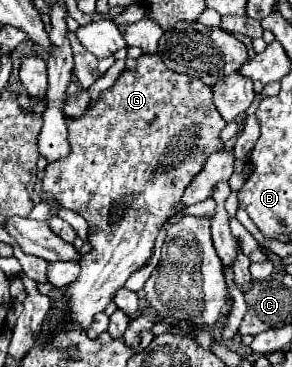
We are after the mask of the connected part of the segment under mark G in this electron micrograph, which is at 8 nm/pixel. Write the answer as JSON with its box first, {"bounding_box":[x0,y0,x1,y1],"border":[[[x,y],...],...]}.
{"bounding_box":[42,55,226,329],"border":[[[158,55],[140,57],[136,71],[124,71],[118,81],[108,91],[100,93],[100,97],[90,103],[80,117],[68,117],[66,121],[70,153],[48,163],[42,189],[58,201],[60,207],[86,219],[92,251],[82,257],[80,277],[66,287],[64,297],[58,299],[54,307],[62,309],[72,325],[88,329],[94,315],[104,311],[112,301],[112,293],[124,287],[126,279],[152,257],[160,225],[172,213],[172,207],[180,201],[184,189],[202,169],[208,155],[222,149],[218,135],[226,125],[212,103],[212,89],[194,77],[164,69]]]}

